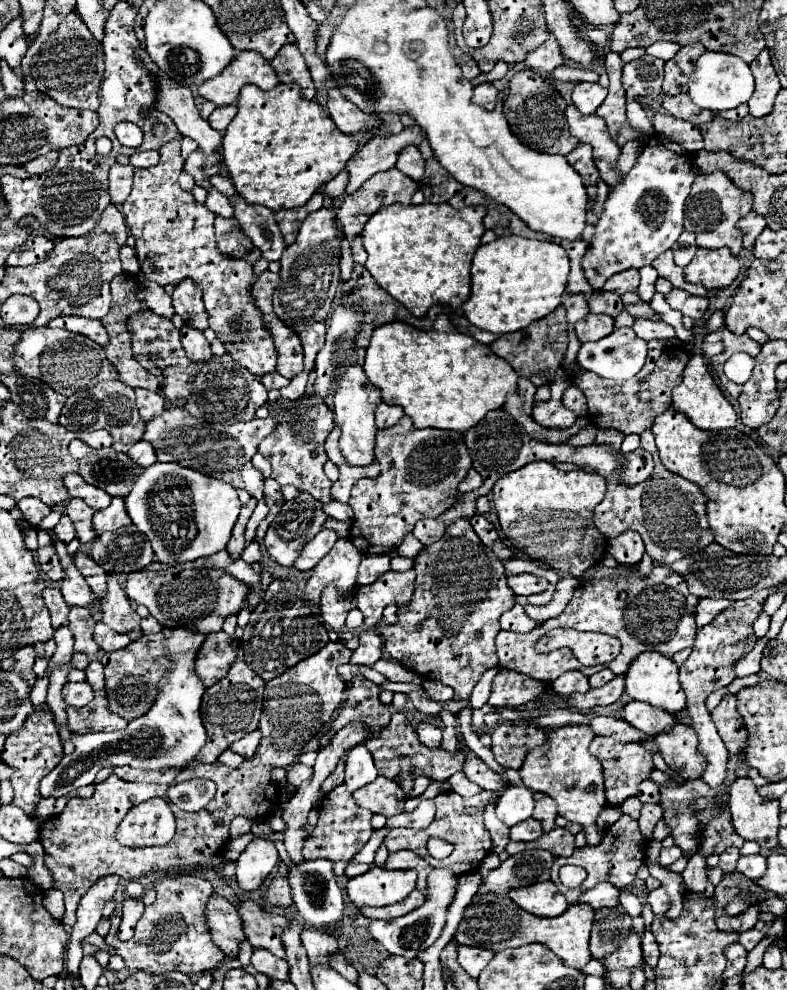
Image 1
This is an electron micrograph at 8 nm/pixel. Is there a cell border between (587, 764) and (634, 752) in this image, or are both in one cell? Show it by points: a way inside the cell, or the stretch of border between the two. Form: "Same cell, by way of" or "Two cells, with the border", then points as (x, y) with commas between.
Two cells, with the border (595, 736), (594, 740), (590, 743), (589, 750), (590, 753), (594, 755), (594, 757), (596, 757), (598, 761), (600, 761), (604, 770), (607, 805)

